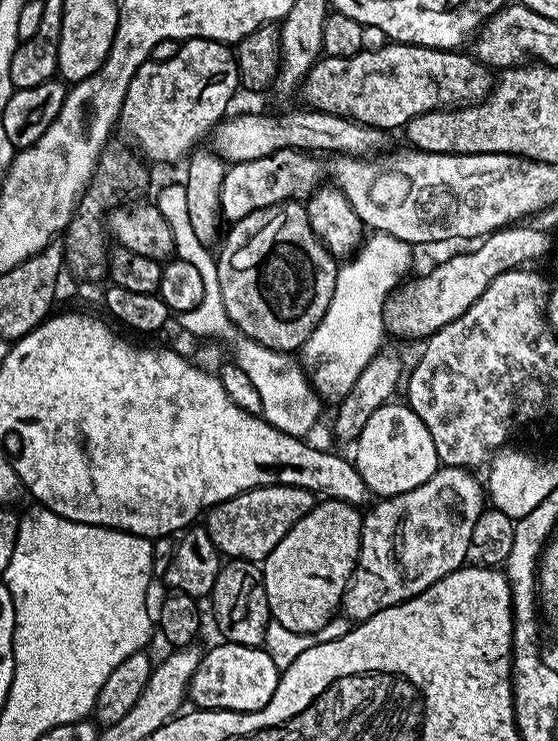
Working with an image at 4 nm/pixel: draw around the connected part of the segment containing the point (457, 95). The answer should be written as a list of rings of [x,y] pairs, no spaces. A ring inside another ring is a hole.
[[[388,42],[385,45],[385,48],[376,48],[373,52],[365,50],[346,58],[324,56],[317,60],[298,89],[299,95],[304,95],[304,100],[308,103],[305,105],[318,112],[334,114],[347,120],[357,120],[360,124],[393,130],[392,128],[403,129],[418,114],[435,112],[437,109],[480,104],[492,93],[493,69],[477,60],[475,55],[468,53],[467,56],[464,50],[427,48],[417,44],[395,42]]]

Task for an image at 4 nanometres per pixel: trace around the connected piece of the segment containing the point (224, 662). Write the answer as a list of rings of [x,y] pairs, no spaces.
[[[217,642],[209,652],[200,657],[198,670],[188,687],[188,700],[197,709],[226,710],[227,712],[253,712],[262,710],[274,690],[278,690],[281,669],[274,666],[274,658],[261,647]]]

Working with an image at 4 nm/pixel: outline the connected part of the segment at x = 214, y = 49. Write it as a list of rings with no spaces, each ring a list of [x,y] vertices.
[[[186,40],[181,43],[174,58],[166,58],[166,62],[143,64],[134,74],[130,82],[130,90],[126,90],[126,98],[122,102],[118,124],[121,129],[124,127],[136,139],[145,161],[153,165],[154,163],[172,164],[180,159],[183,161],[199,145],[196,143],[203,136],[205,139],[212,129],[225,119],[229,111],[228,103],[231,102],[236,88],[240,87],[236,54],[229,45],[217,40]]]

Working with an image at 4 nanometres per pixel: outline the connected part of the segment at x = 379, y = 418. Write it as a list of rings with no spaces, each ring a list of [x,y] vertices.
[[[386,403],[370,414],[366,425],[362,428],[362,434],[354,441],[355,450],[354,454],[352,453],[353,464],[359,472],[359,476],[366,482],[369,493],[381,499],[417,489],[418,486],[422,486],[422,483],[428,482],[441,465],[430,430],[423,425],[422,418],[418,417],[418,414],[413,412],[407,403],[395,403]]]

